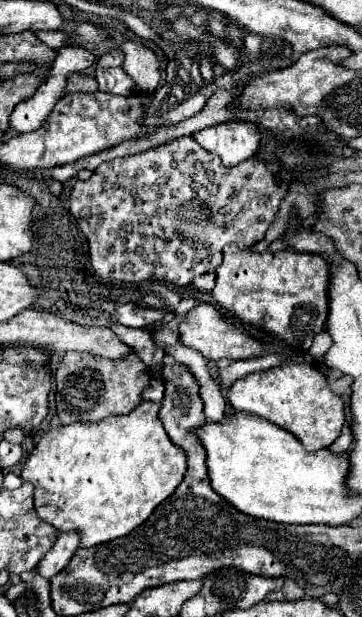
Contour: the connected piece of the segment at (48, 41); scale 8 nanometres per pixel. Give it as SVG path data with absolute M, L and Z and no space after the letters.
M33 31L33 33L51 49L59 49L59 47L67 45L65 35L61 31Z

